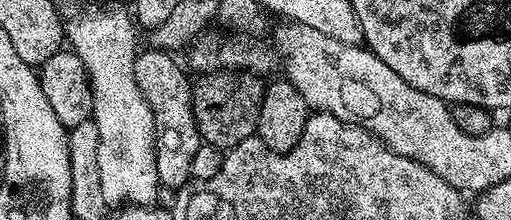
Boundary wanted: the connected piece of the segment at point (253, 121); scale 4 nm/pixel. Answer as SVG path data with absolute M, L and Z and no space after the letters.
M244 70L210 72L193 84L195 126L206 145L228 150L254 135L259 122L259 106L263 102L266 81L260 75Z

